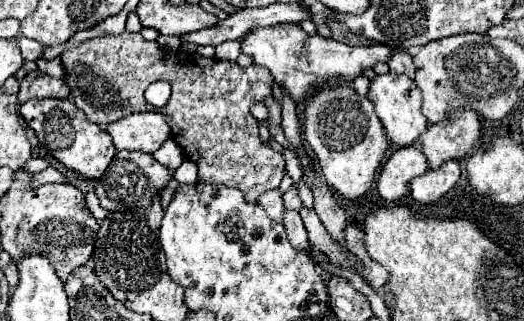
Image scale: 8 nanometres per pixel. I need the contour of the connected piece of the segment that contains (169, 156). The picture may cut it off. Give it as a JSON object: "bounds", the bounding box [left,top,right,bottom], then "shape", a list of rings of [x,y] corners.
{"bounds":[154,139,184,171],"shape":[[[168,139],[168,141],[154,153],[154,157],[156,157],[162,165],[166,165],[170,171],[176,171],[176,169],[180,167],[180,163],[184,161],[182,149],[180,149],[172,139]]]}

